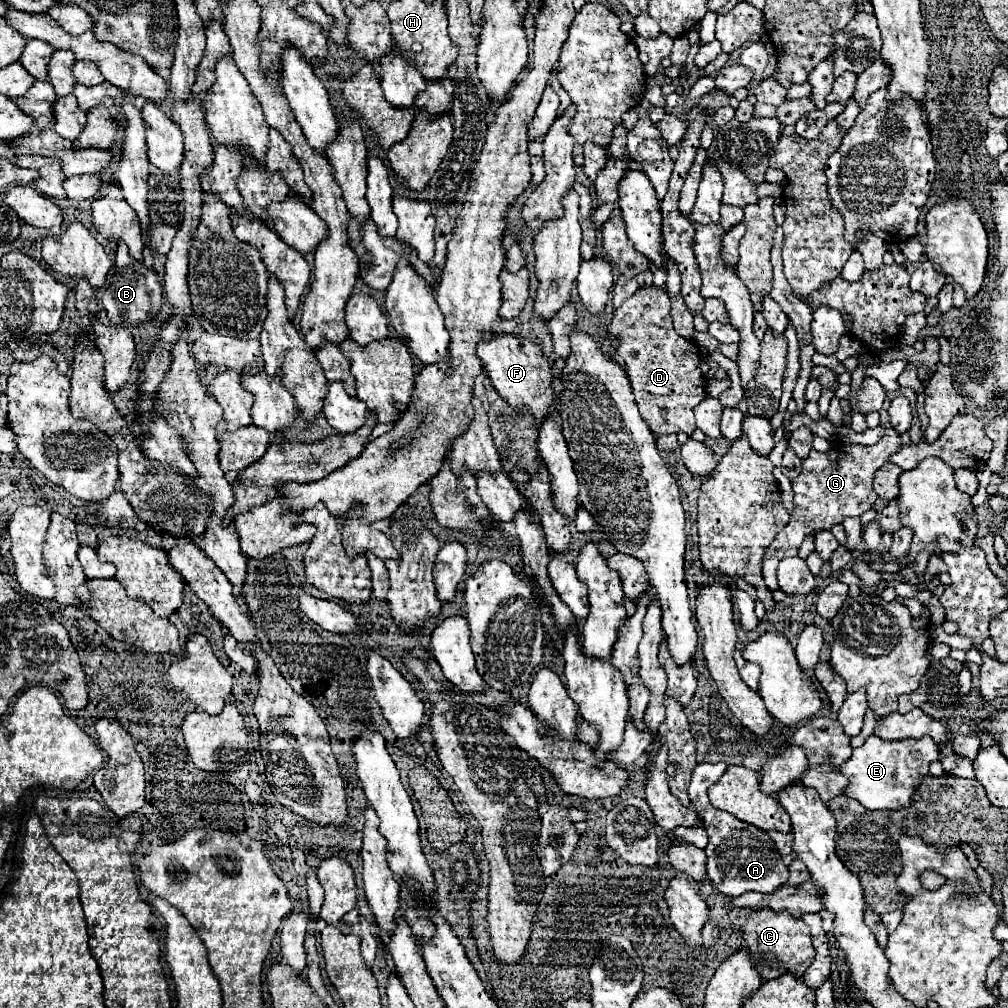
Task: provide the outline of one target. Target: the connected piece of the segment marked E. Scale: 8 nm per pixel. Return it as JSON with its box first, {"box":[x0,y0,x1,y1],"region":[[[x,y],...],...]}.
{"box":[840,735,938,811],"region":[[[870,735],[864,745],[854,749],[852,757],[840,765],[840,773],[850,781],[842,793],[850,799],[856,799],[870,811],[908,807],[934,759],[938,759],[938,745],[930,737],[882,741],[880,737]]]}

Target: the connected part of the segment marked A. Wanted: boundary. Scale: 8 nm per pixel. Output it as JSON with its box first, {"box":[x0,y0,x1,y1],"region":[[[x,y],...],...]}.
{"box":[688,763,788,897],"region":[[[698,763],[692,771],[692,781],[688,787],[692,807],[698,813],[698,817],[702,819],[704,829],[708,831],[708,837],[710,837],[710,843],[706,847],[710,881],[720,893],[724,893],[728,897],[740,897],[748,891],[772,893],[772,891],[780,889],[782,885],[786,885],[788,867],[782,863],[782,855],[778,853],[778,849],[772,843],[772,839],[768,837],[768,833],[762,829],[756,829],[754,825],[734,819],[730,813],[714,809],[708,801],[708,795],[706,795],[708,787],[714,785],[724,771],[726,771],[724,763],[716,763],[716,765]]]}

